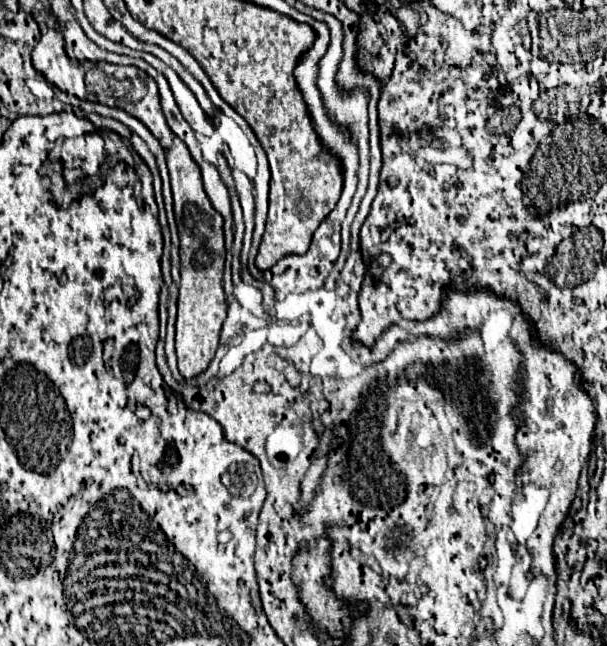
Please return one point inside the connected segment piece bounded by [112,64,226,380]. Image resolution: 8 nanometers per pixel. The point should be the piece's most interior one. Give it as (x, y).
(201, 305)

